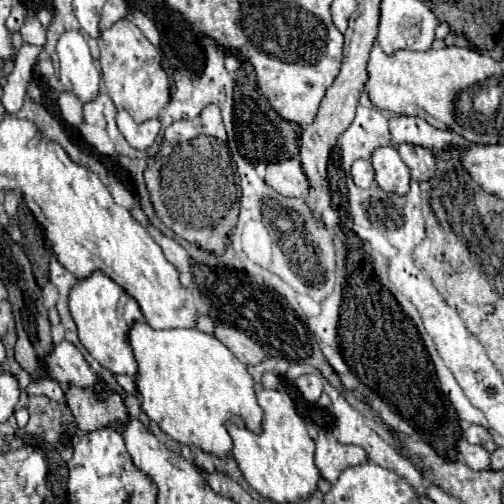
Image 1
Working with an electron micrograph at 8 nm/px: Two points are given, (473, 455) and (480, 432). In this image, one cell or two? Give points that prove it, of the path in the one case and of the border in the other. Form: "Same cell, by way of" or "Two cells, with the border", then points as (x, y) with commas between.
Two cells, with the border (462, 436), (466, 440), (468, 440), (470, 444), (483, 446), (489, 453), (491, 453)

